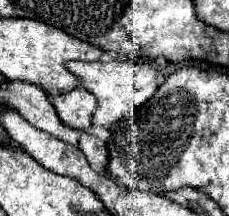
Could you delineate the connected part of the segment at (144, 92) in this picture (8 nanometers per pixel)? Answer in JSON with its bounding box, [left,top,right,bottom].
[67,61,159,127]

